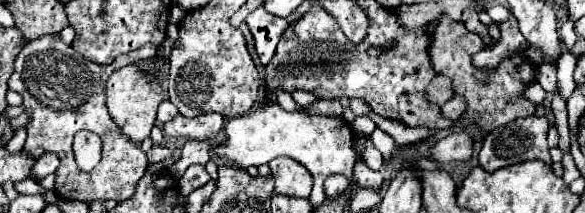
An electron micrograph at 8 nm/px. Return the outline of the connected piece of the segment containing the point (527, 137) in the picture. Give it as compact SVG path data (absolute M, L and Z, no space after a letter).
M534 115L524 117L524 119L516 119L508 125L492 129L482 141L482 149L478 153L478 165L484 171L494 173L500 167L522 163L522 161L532 161L532 159L540 159L544 163L550 163L550 153L548 153L548 143L546 143L548 129L550 129L550 125L548 125L546 117L534 117Z

